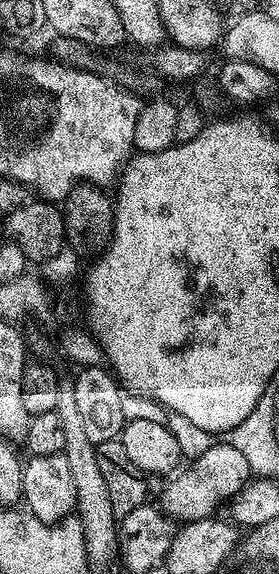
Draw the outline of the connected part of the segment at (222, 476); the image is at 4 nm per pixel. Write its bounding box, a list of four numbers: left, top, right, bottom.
[159,442,251,523]

